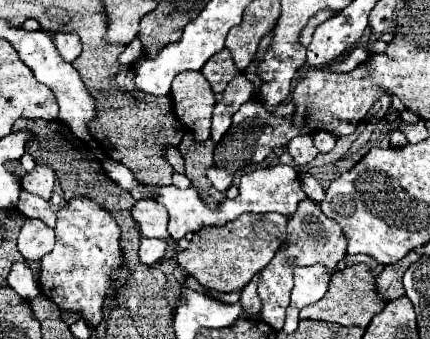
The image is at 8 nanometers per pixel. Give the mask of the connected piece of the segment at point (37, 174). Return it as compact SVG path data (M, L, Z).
M36 164L34 170L30 170L26 176L22 176L22 190L30 192L30 194L38 194L42 198L50 198L52 196L52 186L54 186L54 172L50 170L50 166L44 164Z

